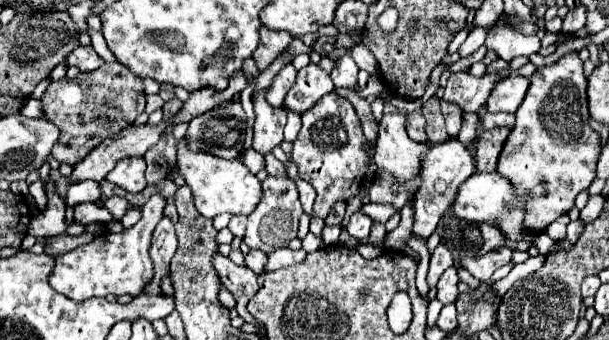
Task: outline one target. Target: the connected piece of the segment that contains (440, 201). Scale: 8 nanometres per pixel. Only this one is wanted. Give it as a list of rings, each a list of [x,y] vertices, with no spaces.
[[[449,140],[449,142],[443,142],[443,144],[433,144],[429,148],[429,152],[423,156],[421,160],[421,186],[415,194],[415,232],[417,234],[423,234],[425,238],[429,238],[435,228],[437,228],[437,222],[441,220],[443,212],[453,206],[455,198],[457,198],[457,192],[459,192],[459,186],[475,172],[475,164],[473,164],[473,158],[471,158],[471,152],[469,148],[465,148],[459,140]]]

